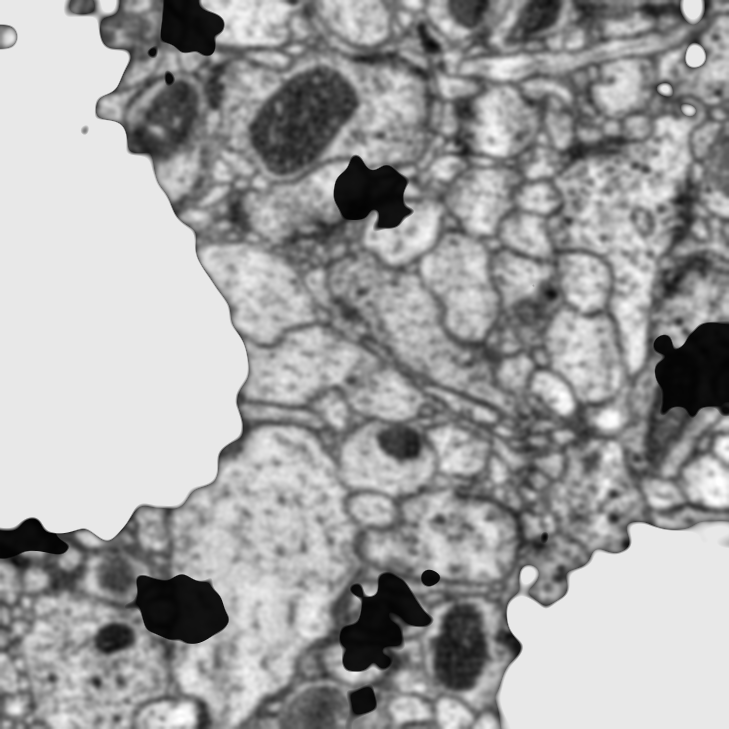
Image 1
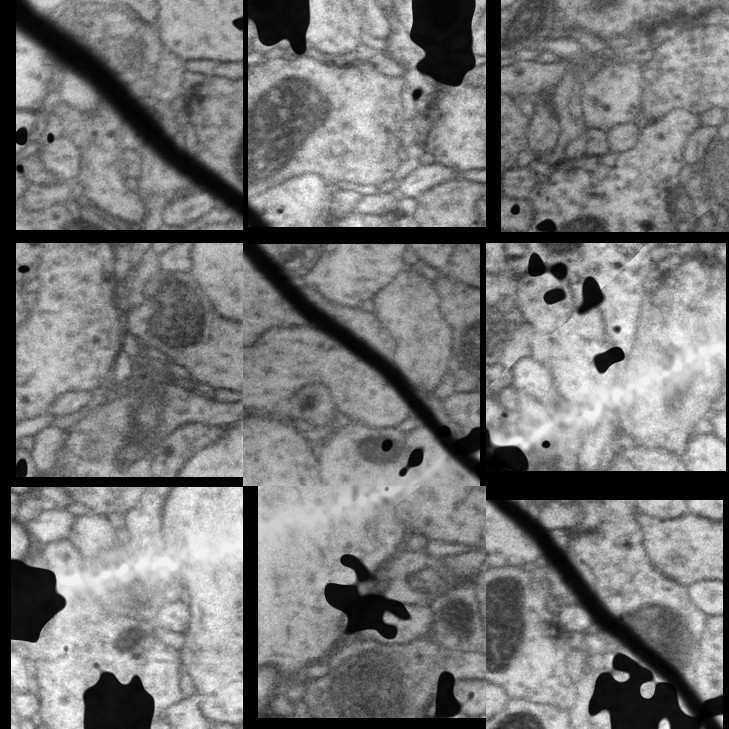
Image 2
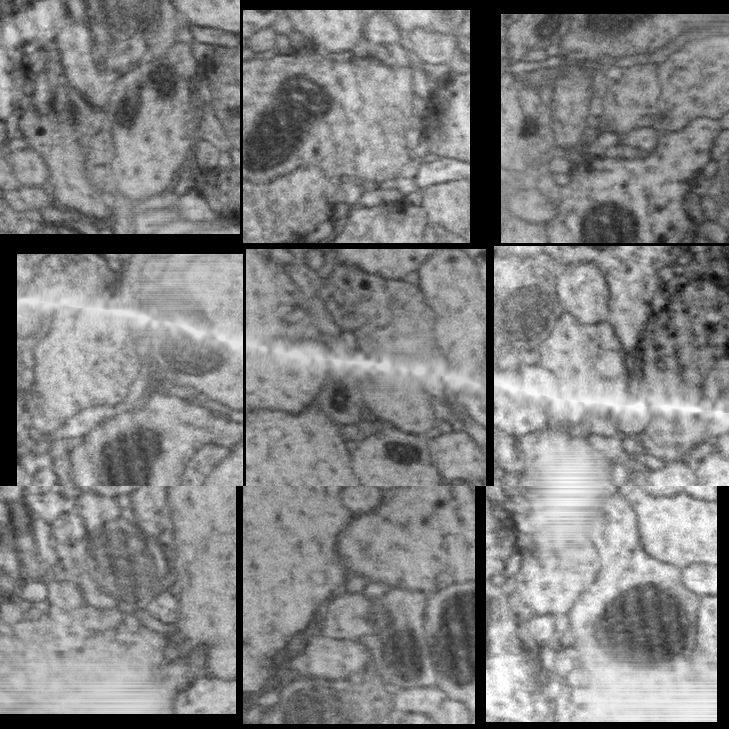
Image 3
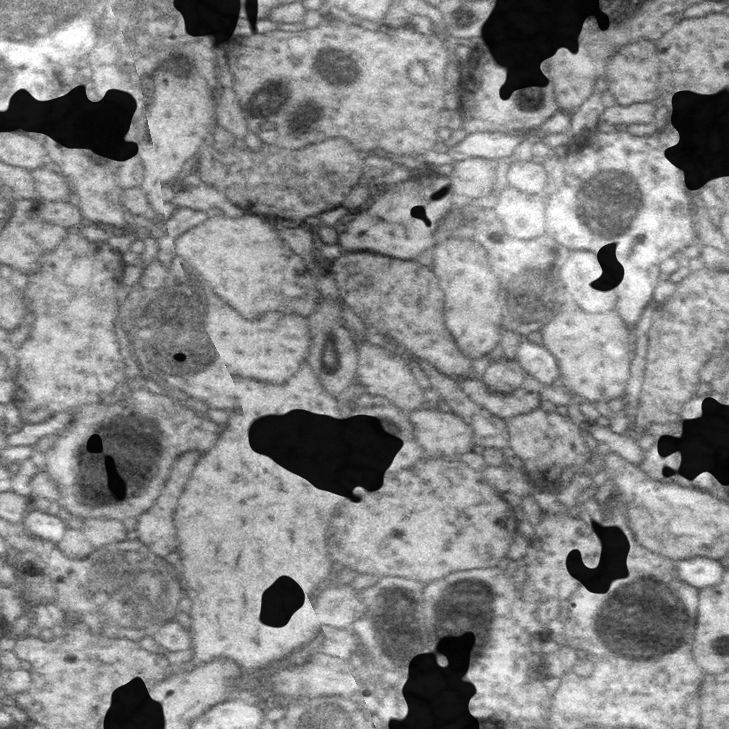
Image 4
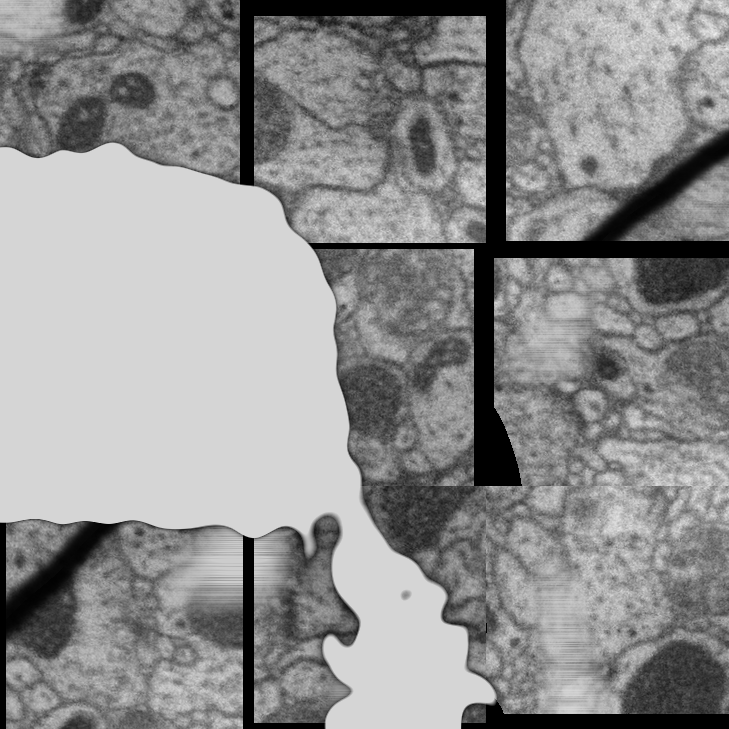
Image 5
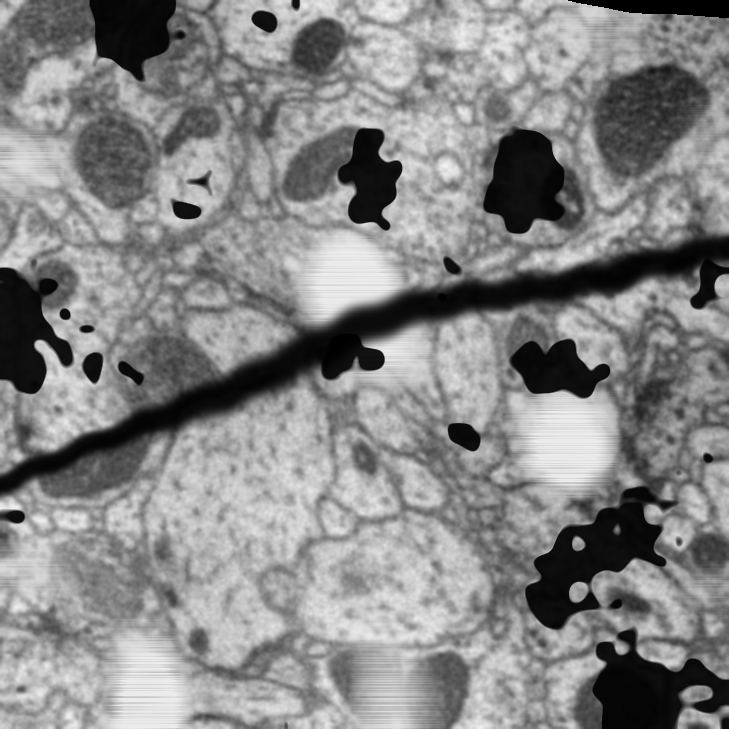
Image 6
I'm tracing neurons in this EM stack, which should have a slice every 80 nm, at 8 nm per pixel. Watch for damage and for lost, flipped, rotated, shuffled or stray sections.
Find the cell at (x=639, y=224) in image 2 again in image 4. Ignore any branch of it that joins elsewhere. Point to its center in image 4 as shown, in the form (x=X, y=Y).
(x=623, y=198)

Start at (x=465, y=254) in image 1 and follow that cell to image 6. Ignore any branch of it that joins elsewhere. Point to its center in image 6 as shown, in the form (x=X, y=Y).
(x=467, y=364)

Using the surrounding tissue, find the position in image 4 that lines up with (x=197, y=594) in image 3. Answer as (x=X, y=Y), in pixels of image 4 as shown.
(x=204, y=617)

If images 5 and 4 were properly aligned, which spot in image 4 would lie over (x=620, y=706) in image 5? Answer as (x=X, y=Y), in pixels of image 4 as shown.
(x=66, y=460)

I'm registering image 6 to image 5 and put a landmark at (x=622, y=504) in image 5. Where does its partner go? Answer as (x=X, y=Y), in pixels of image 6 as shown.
(x=90, y=286)

